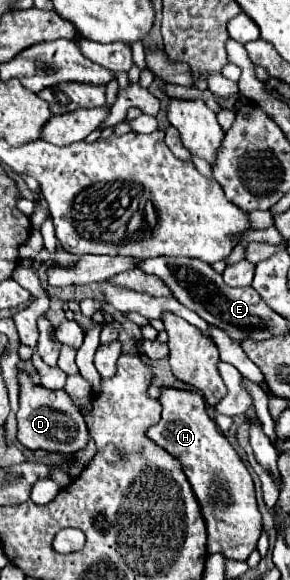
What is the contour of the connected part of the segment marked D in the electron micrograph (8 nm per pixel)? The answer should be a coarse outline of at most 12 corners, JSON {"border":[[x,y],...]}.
{"border":[[19,373],[17,439],[61,455],[89,443],[65,391]]}

